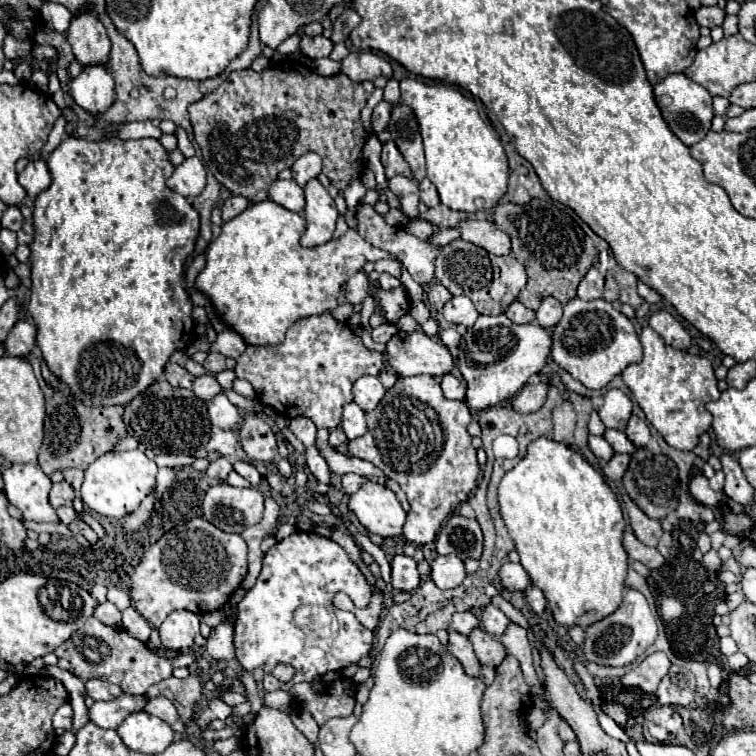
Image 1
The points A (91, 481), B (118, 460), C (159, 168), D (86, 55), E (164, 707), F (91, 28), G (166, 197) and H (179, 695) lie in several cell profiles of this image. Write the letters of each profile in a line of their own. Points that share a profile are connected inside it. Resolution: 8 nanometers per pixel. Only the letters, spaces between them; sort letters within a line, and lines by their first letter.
A B
C G
D F
E
H

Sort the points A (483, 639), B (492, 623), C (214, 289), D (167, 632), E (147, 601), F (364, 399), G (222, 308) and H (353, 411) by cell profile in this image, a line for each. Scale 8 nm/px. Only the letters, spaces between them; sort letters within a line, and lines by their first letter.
A
B
C G
D
E
F
H

